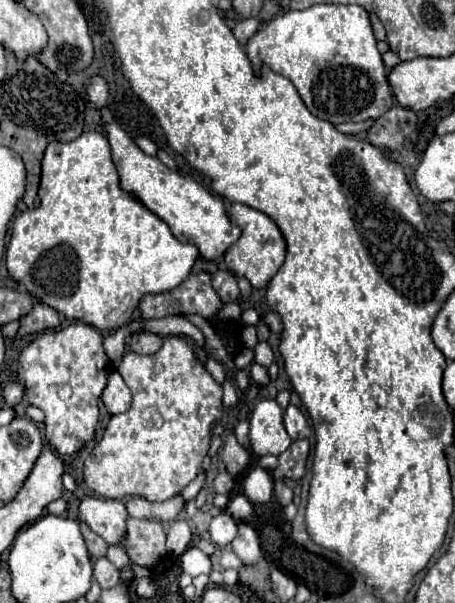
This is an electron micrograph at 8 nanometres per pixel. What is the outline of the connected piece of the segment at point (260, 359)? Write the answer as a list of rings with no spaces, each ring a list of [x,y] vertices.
[[[259,342],[255,346],[255,362],[261,366],[269,366],[273,362],[273,350],[267,342]]]

